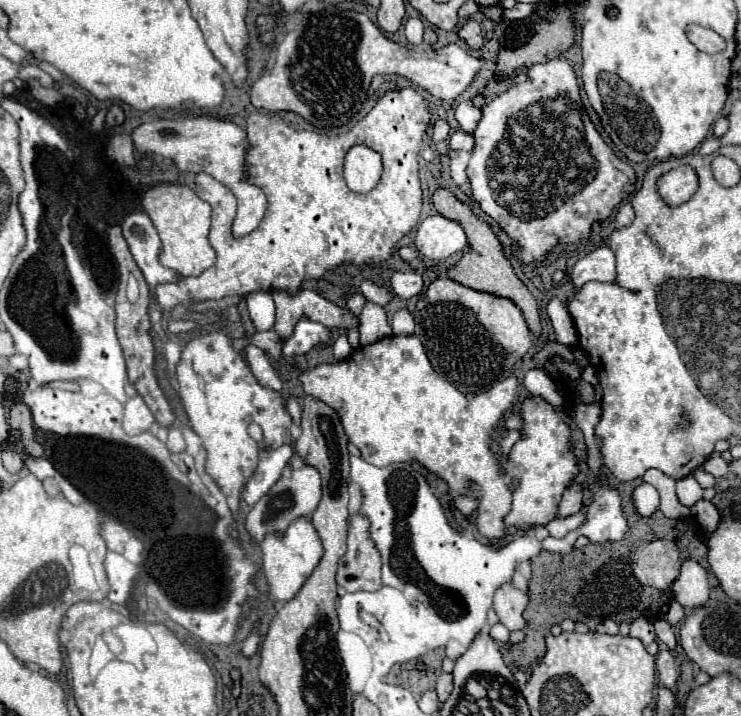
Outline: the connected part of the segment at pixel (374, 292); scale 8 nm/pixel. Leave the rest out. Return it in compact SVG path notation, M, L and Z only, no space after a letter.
M364 279L364 281L360 283L360 289L362 289L362 293L366 295L368 301L378 303L378 305L382 305L382 307L388 305L388 303L394 299L394 293L390 291L390 287L378 285L378 283L370 281L370 279Z

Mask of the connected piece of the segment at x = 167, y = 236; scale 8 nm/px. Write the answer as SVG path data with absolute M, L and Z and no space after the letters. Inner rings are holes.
M166 183L150 187L144 193L142 207L152 219L162 239L162 265L178 271L182 277L200 275L214 265L216 253L208 241L210 231L210 205L200 199L188 185Z

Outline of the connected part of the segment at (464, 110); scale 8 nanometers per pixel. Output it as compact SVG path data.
M460 101L456 109L456 119L466 133L472 133L480 119L480 109L476 109L470 101Z

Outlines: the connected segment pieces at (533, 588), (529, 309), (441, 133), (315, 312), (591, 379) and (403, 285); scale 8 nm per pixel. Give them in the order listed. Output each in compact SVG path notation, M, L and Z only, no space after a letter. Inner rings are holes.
M656 513L654 517L630 517L632 531L626 535L626 539L618 543L602 543L602 545L586 545L582 549L572 549L566 555L542 551L532 559L532 579L530 579L530 603L524 611L526 615L526 639L524 643L510 645L508 649L502 649L504 661L512 669L524 669L538 659L544 657L546 645L544 639L550 633L552 625L562 623L564 619L582 621L592 631L596 625L604 619L612 619L614 623L632 623L638 617L644 617L648 621L660 619L662 605L670 603L670 591L660 591L654 587L646 587L638 583L638 579L632 573L632 553L638 549L642 541L660 537L674 539L672 535L674 521L666 519L662 513Z
M440 187L440 189L434 193L432 201L434 201L434 207L438 209L440 215L446 215L448 219L458 219L458 221L462 223L466 235L468 235L470 253L464 255L464 259L460 259L454 267L448 269L448 277L450 277L452 281L458 281L458 283L462 283L462 285L474 289L474 291L492 293L492 295L496 295L496 297L506 297L506 299L510 299L510 301L516 303L516 307L524 313L524 319L526 319L530 331L532 331L536 337L540 337L542 325L540 325L540 317L538 317L536 299L534 299L532 293L526 289L526 285L516 277L516 273L514 273L514 269L512 269L512 263L506 259L504 249L502 249L502 243L498 241L498 237L494 235L494 231L492 231L484 221L480 221L480 219L470 211L468 205L460 203L460 201L458 201L448 189L444 189L444 187Z
M436 119L436 121L434 121L434 127L432 127L432 139L434 139L434 141L444 141L444 139L448 139L448 135L450 135L448 131L450 131L448 123L442 121L442 119Z
M272 291L276 303L276 325L274 331L286 339L290 331L294 331L294 323L302 315L310 315L310 319L318 319L326 323L330 329L342 329L348 335L348 343L352 349L360 347L360 333L358 333L358 317L352 315L346 307L340 307L314 291L298 291L294 295L284 291Z
M588 365L586 368L584 368L584 371L581 375L581 377L589 382L595 389L595 397L598 401L601 400L603 392L601 390L598 377L596 375L596 369L592 367L592 365Z
M396 271L396 273L392 273L392 279L390 279L392 291L402 299L410 299L414 295L420 295L422 287L424 287L422 283L424 283L424 279L416 271L406 271L406 273Z

